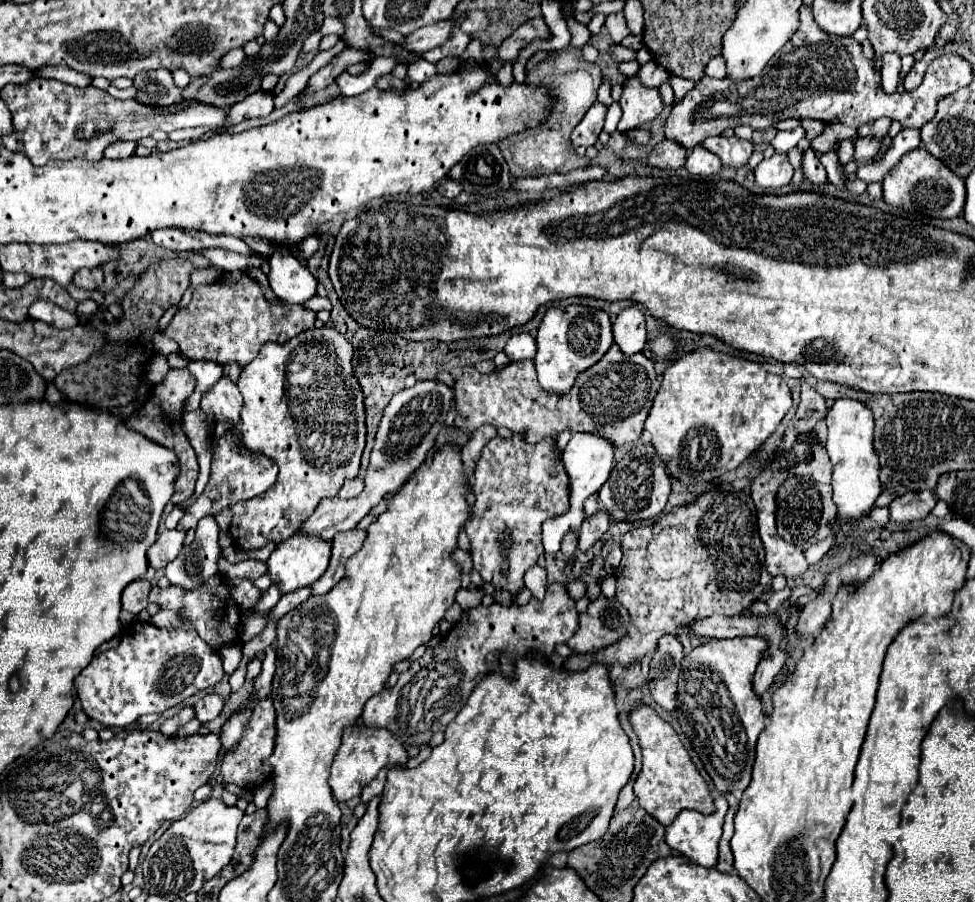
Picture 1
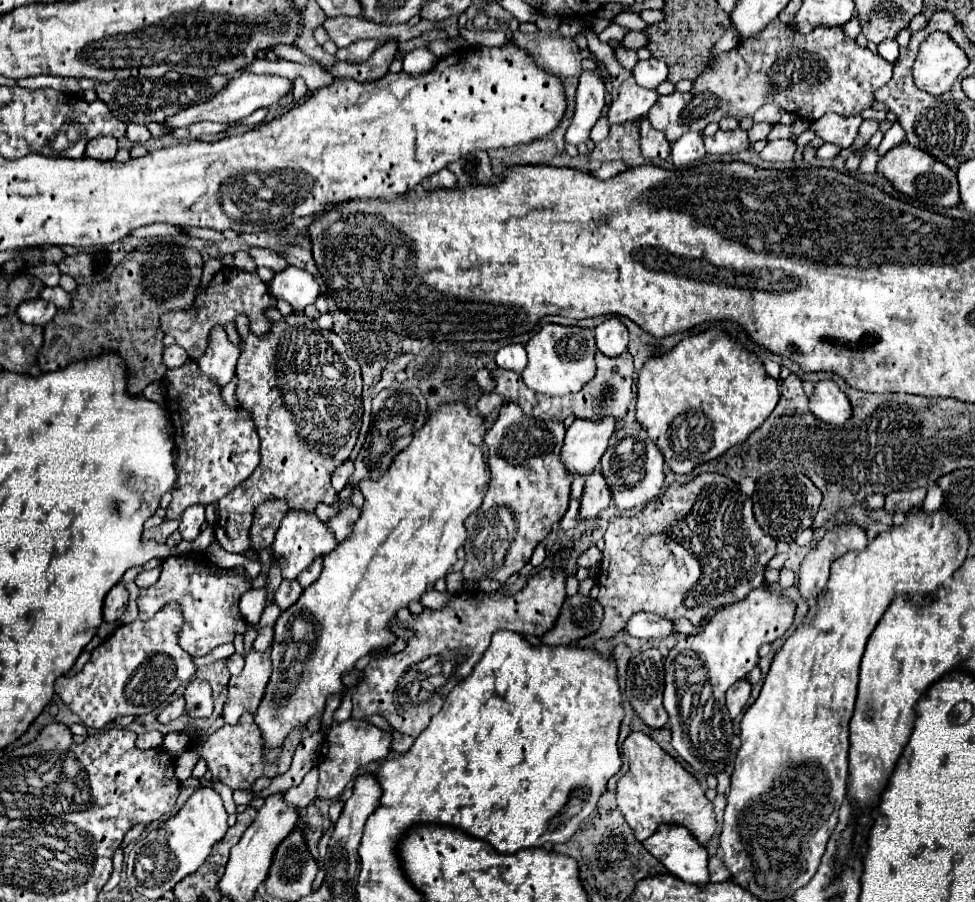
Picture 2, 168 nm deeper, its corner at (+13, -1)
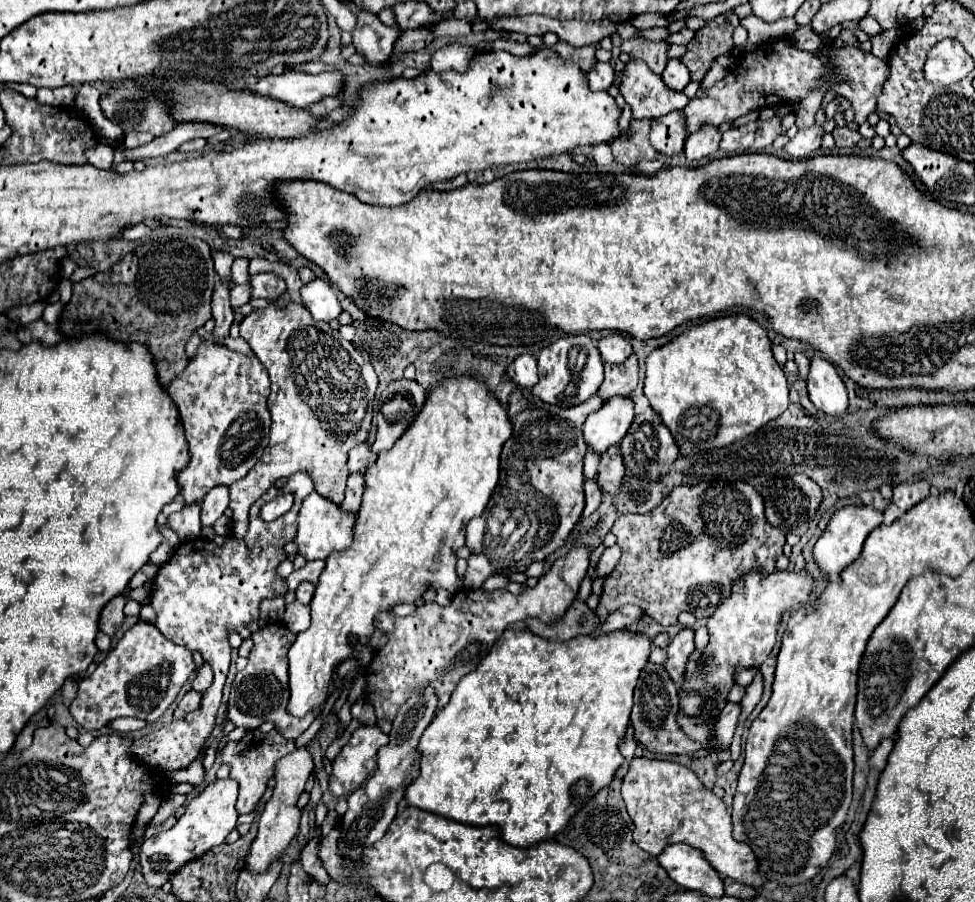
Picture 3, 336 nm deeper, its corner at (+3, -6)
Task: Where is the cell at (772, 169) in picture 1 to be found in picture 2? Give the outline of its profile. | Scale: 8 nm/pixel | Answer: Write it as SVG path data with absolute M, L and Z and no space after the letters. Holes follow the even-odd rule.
M774 140L774 142L766 144L766 148L760 152L760 158L764 162L788 164L788 162L792 162L794 152L796 152L796 144L792 140Z

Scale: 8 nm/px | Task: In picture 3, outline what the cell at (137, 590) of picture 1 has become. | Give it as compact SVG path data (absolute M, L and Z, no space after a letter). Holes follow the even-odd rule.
M118 595L118 597L114 597L104 609L102 609L102 613L100 613L100 625L98 625L98 629L100 631L104 631L104 633L108 633L110 637L118 631L118 627L122 625L122 619L124 619L124 603L126 603L126 599L122 597L122 595Z

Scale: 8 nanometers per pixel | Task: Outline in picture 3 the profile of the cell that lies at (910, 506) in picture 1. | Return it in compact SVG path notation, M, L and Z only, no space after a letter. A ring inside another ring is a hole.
M916 481L916 485L896 485L892 503L898 505L900 511L908 511L928 495L930 495L930 485L926 485L926 481Z

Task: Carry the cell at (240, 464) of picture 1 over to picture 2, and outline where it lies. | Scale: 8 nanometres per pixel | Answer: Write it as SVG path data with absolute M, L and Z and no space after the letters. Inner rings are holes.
M188 360L184 366L168 370L164 376L166 384L166 408L170 412L174 430L176 430L176 448L178 448L178 490L172 496L172 502L166 510L166 518L180 518L182 512L192 504L218 504L220 498L228 496L228 492L236 490L236 484L242 484L252 476L260 462L260 442L254 428L254 422L240 410L230 410L224 406L220 398L220 388L200 374L198 364Z

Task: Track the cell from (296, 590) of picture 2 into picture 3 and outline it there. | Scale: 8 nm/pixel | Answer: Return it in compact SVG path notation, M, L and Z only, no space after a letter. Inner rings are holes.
M300 583L300 587L296 589L296 599L304 605L308 605L312 601L312 595L314 595L314 589L316 585L314 583Z

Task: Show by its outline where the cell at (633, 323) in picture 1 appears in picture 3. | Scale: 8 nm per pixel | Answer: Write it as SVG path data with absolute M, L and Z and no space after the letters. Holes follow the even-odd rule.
M608 335L600 339L598 351L604 363L624 363L632 353L632 345L622 335Z

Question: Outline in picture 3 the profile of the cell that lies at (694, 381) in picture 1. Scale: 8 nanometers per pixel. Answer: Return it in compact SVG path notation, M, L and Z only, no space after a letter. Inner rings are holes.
M746 313L694 325L654 349L646 357L644 395L674 435L682 455L744 439L788 407L786 375L772 355L768 333Z

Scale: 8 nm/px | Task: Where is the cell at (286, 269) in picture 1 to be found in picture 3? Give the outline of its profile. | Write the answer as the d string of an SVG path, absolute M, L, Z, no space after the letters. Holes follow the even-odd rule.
M314 279L312 283L304 285L300 289L300 295L302 295L302 303L306 305L306 309L318 321L332 321L332 319L338 319L342 313L342 305L334 289L322 279Z

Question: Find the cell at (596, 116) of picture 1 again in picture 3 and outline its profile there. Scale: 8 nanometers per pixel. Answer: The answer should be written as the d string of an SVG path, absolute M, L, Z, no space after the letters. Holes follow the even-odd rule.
M596 61L586 75L588 75L588 81L590 81L590 89L592 91L606 91L612 85L614 69L612 69L610 63Z

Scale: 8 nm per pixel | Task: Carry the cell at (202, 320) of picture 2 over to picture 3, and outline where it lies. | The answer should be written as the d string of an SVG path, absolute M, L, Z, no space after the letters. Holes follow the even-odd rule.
M258 273L250 277L250 283L252 283L252 297L266 297L270 301L286 293L284 279L274 273Z

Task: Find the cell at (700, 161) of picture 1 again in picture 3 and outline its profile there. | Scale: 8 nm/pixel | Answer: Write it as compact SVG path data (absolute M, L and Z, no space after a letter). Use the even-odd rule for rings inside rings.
M702 125L702 129L698 129L698 133L688 135L686 143L684 143L684 153L686 153L688 161L712 155L718 149L720 137L722 137L720 131L712 125Z

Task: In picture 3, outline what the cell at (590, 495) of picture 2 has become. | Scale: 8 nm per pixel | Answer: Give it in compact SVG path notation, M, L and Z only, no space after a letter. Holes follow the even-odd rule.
M618 447L610 449L610 453L604 453L600 457L600 467L598 467L598 485L606 493L616 493L620 487L620 481L624 477L624 463L622 463L622 453Z

